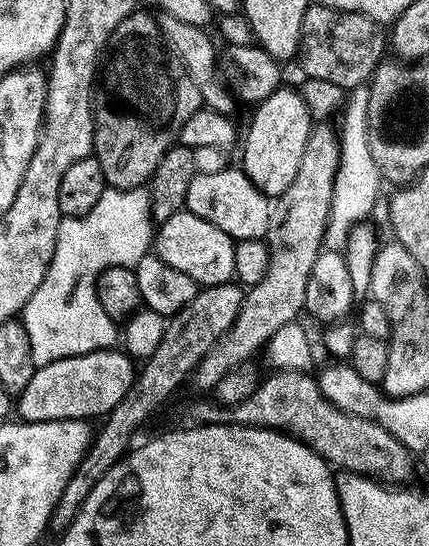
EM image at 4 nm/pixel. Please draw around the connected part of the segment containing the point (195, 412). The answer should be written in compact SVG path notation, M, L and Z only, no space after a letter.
M281 370L264 376L259 382L257 391L245 399L245 403L237 403L230 407L220 405L214 399L195 401L187 409L188 422L200 425L252 425L255 429L276 429L303 445L308 445L322 461L344 473L362 473L365 477L374 477L384 483L407 483L411 477L411 461L413 454L399 442L385 427L369 419L358 418L357 415L346 414L339 410L322 394L318 380L310 372L301 370Z

